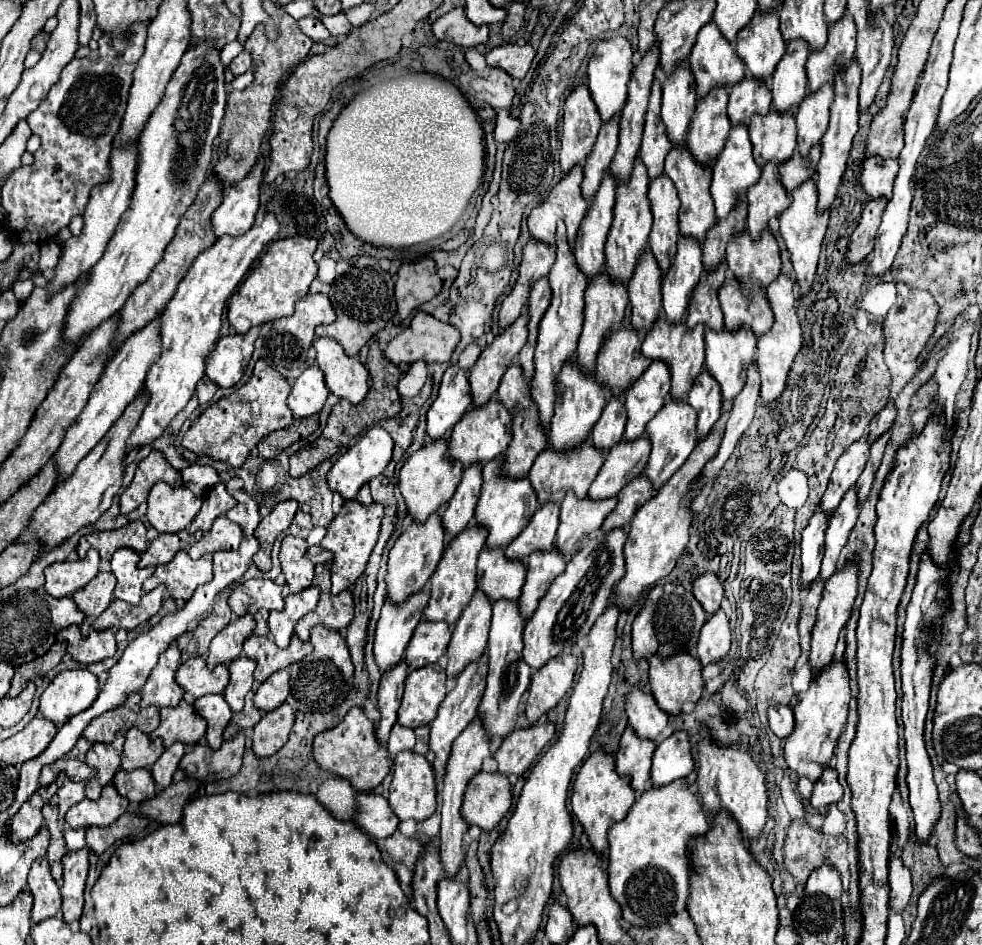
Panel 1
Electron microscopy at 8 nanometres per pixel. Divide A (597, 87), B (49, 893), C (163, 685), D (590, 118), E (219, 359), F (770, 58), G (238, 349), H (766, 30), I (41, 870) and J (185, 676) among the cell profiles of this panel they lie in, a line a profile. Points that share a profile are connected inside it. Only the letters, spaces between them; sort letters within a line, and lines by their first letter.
A
B I
C
D
E G
F H
J

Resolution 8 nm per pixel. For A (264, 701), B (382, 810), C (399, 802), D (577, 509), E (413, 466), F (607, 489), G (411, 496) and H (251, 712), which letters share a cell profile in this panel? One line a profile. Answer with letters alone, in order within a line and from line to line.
A
B
C
D
E G
F
H

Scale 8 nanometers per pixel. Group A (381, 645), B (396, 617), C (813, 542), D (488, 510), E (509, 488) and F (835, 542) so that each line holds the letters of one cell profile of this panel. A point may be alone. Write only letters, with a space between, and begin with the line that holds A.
A B
C
D E
F

